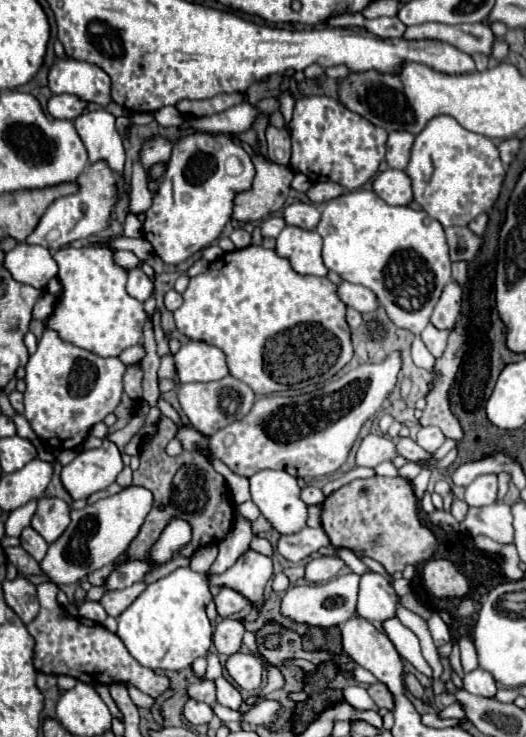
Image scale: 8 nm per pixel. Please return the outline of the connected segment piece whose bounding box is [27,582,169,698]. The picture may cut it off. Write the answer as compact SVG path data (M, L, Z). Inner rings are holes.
M43 582L37 586L37 598L41 610L33 622L27 624L27 630L35 638L35 668L43 674L67 674L85 684L131 684L151 698L159 698L169 688L169 678L157 674L151 668L141 666L123 646L117 634L109 632L101 624L87 618L73 618L65 614L65 608L57 602L59 586L53 582Z

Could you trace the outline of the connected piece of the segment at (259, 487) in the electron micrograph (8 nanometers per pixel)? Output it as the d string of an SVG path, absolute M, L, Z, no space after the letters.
M261 470L249 478L251 500L279 534L295 534L307 526L307 504L301 500L297 478L283 470Z

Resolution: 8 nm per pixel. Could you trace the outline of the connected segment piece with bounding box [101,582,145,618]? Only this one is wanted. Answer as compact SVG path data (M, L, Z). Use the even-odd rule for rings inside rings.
M137 582L129 588L123 588L123 590L113 590L113 592L107 592L103 598L101 598L101 604L105 608L105 612L113 618L117 618L141 592L145 590L145 584L143 582Z

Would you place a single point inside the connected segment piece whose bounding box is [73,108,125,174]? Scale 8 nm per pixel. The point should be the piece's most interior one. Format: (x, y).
(97, 129)

